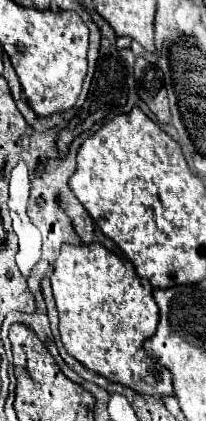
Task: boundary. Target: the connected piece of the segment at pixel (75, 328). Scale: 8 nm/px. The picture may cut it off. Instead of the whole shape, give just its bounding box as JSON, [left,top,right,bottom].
[51,243,173,397]

